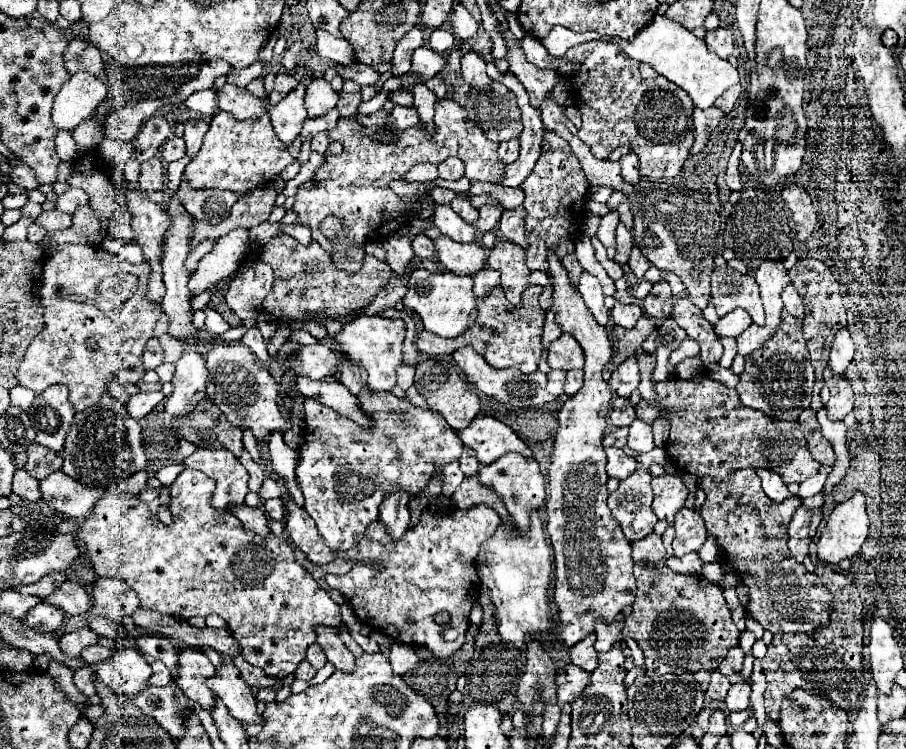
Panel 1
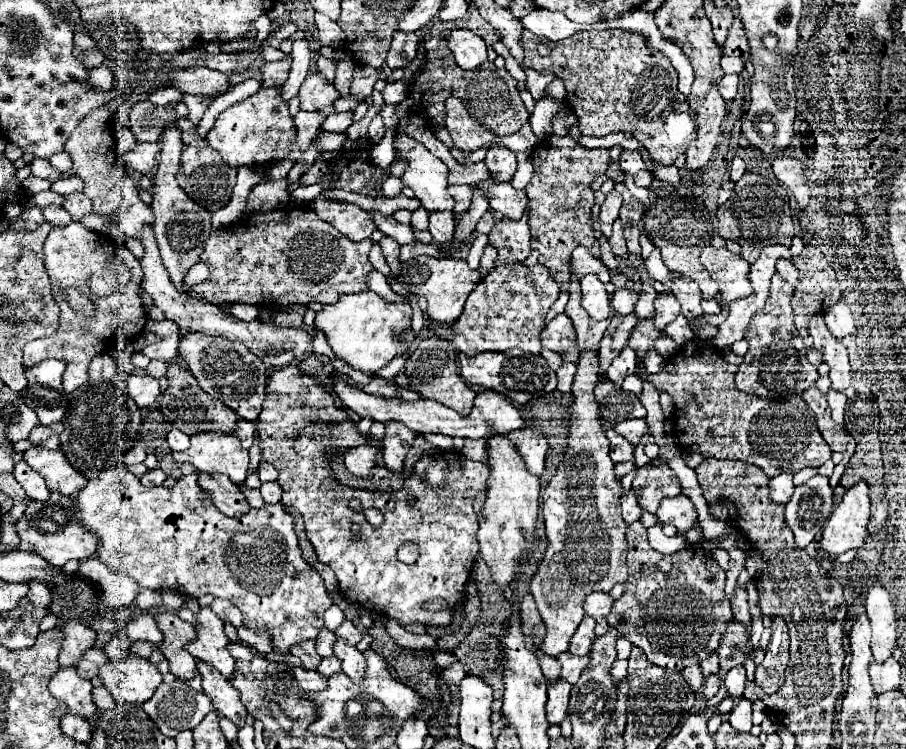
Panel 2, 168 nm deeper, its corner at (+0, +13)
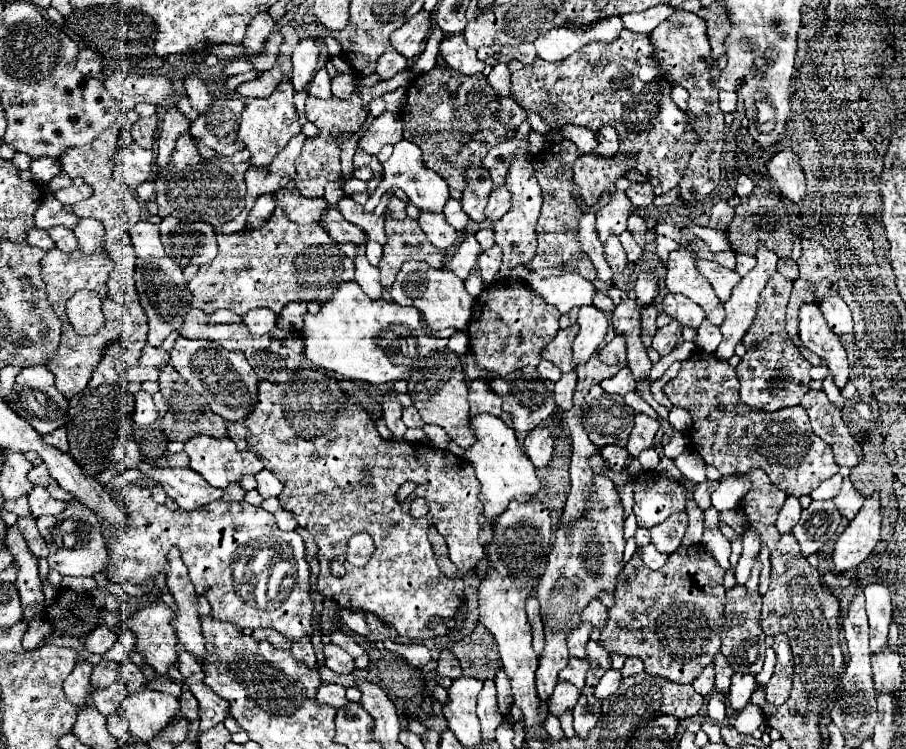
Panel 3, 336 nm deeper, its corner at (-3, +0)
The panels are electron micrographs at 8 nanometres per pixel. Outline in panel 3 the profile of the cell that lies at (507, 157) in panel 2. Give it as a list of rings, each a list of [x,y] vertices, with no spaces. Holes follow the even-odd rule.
[[[499,186],[491,192],[489,196],[489,204],[485,208],[485,214],[487,214],[487,220],[499,220],[505,216],[505,212],[511,208],[511,194],[507,190],[507,186]]]

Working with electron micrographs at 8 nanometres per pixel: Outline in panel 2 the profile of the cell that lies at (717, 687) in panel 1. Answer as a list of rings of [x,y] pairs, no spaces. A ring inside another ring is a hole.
[[[712,653],[708,659],[704,659],[704,661],[700,663],[700,669],[702,669],[704,677],[716,673],[716,669],[720,669],[720,667],[718,667],[718,653]]]

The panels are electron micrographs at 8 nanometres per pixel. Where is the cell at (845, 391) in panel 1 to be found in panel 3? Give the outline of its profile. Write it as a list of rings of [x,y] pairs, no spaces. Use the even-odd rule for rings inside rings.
[[[815,304],[801,306],[799,336],[801,342],[827,364],[835,386],[843,388],[849,382],[849,364],[845,358],[845,348],[841,346],[839,338],[829,330],[821,310]]]

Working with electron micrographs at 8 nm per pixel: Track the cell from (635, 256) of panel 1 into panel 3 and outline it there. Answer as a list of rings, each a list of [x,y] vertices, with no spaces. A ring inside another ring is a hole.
[[[623,232],[623,234],[619,234],[619,240],[621,240],[621,244],[623,244],[625,252],[627,252],[629,262],[637,262],[637,260],[641,258],[643,250],[641,250],[641,248],[639,248],[639,244],[631,238],[631,234],[629,234],[629,232]]]

